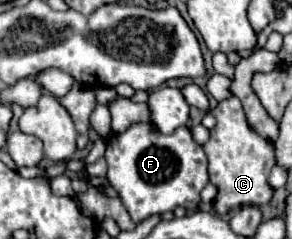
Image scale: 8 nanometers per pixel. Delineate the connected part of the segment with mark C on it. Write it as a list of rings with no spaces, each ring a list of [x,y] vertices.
[[[236,96],[220,101],[212,115],[216,117],[216,127],[210,131],[210,139],[206,141],[204,151],[208,155],[208,175],[210,181],[218,187],[218,195],[214,199],[214,213],[228,215],[234,207],[240,205],[266,205],[270,203],[274,189],[268,185],[268,175],[274,167],[274,147],[270,141],[262,139],[248,127],[242,105]]]

